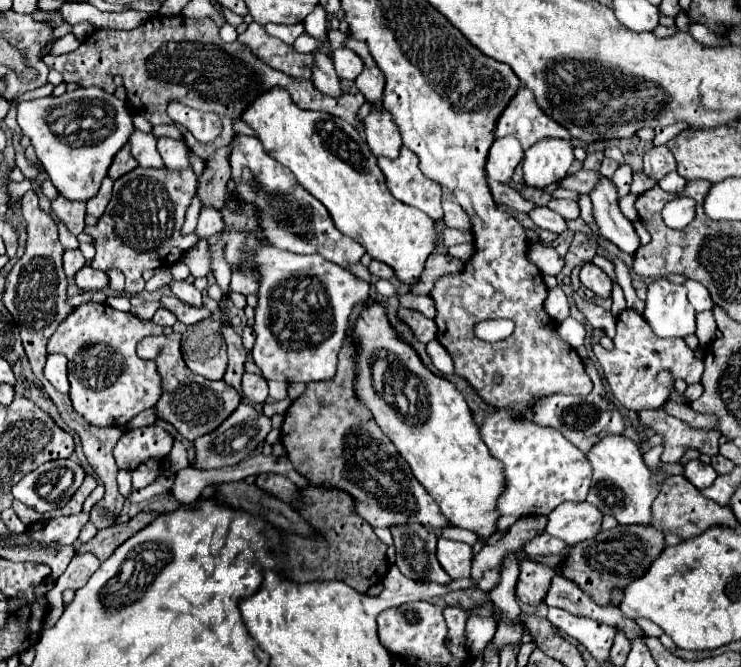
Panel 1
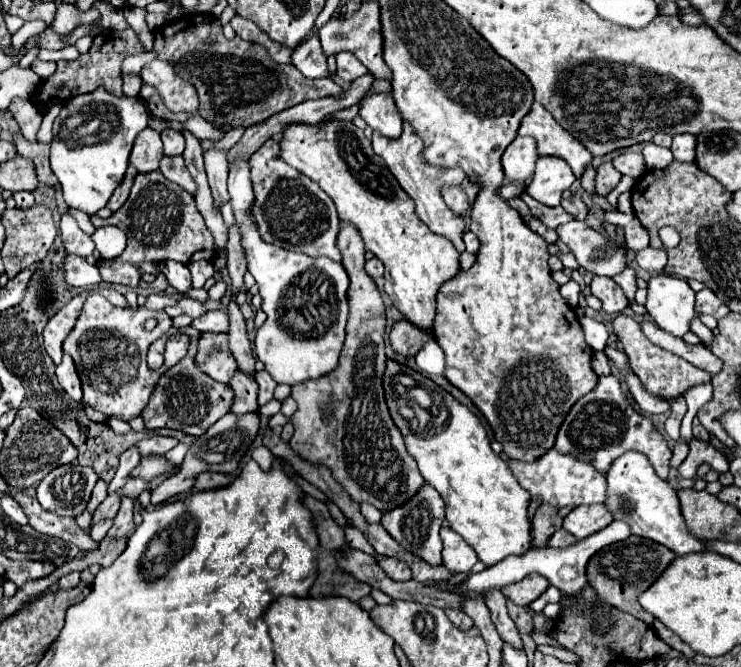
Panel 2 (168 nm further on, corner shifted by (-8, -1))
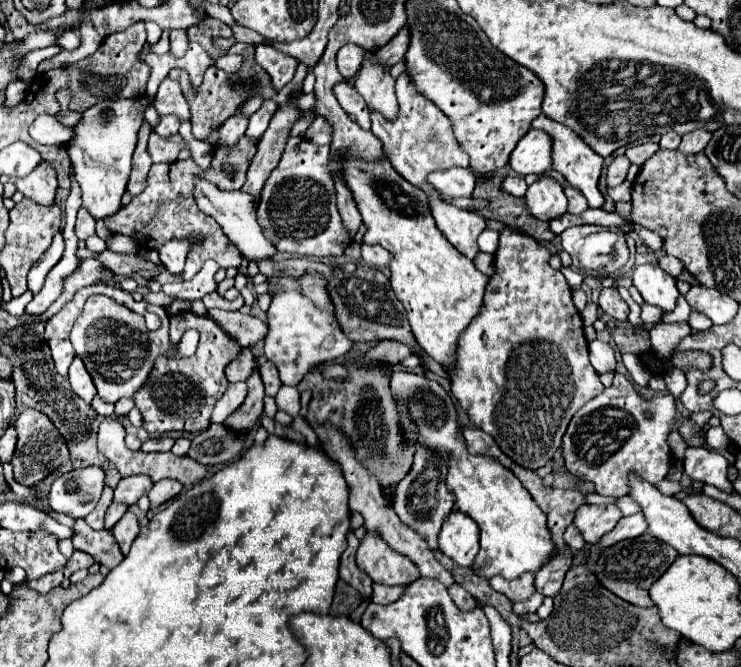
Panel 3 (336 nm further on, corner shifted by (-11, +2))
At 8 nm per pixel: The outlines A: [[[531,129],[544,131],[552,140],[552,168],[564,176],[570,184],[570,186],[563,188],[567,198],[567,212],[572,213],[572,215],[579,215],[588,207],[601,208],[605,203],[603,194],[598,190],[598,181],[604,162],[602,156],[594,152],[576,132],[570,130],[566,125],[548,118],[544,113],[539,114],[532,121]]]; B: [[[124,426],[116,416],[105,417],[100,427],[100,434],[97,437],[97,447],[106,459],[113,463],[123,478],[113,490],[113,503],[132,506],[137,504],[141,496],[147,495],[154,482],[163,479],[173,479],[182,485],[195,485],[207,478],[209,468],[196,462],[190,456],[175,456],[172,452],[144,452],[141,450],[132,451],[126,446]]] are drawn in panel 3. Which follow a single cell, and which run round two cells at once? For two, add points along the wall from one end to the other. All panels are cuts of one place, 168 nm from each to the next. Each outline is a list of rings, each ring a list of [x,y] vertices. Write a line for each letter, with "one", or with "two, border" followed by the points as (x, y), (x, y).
A: two, border (570, 185), (581, 193), (589, 206)
B: two, border (123, 477), (145, 474), (151, 479), (152, 483)

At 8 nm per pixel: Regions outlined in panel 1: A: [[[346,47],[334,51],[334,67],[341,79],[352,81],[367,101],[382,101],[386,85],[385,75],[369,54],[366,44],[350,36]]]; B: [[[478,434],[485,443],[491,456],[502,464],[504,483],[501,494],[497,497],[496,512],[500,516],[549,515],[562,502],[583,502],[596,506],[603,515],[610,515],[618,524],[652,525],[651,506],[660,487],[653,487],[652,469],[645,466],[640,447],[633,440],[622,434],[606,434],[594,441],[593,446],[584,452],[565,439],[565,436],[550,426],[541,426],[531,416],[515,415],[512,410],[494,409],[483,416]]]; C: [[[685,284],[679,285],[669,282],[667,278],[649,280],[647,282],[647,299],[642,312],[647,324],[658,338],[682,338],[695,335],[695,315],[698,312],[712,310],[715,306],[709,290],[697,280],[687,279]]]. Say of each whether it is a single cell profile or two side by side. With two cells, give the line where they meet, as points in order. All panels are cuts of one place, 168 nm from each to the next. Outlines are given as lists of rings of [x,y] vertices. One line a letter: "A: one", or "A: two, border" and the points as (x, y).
A: two, border (346, 47), (352, 49), (363, 63), (362, 70), (353, 82)
B: two, border (585, 452), (584, 455), (591, 467), (590, 488), (586, 500)
C: two, border (682, 285), (688, 302), (695, 313)

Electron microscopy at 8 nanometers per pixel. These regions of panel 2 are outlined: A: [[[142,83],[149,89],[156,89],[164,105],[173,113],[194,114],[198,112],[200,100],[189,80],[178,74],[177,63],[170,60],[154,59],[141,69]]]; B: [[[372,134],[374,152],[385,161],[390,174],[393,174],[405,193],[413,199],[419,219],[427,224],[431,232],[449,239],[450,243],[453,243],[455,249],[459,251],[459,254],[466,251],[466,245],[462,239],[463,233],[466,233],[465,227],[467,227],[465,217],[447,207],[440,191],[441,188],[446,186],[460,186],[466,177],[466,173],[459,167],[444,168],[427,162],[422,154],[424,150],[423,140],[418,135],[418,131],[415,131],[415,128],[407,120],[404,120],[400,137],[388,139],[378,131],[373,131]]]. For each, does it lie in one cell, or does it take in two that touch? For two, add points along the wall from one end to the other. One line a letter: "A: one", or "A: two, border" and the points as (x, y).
A: one
B: one

